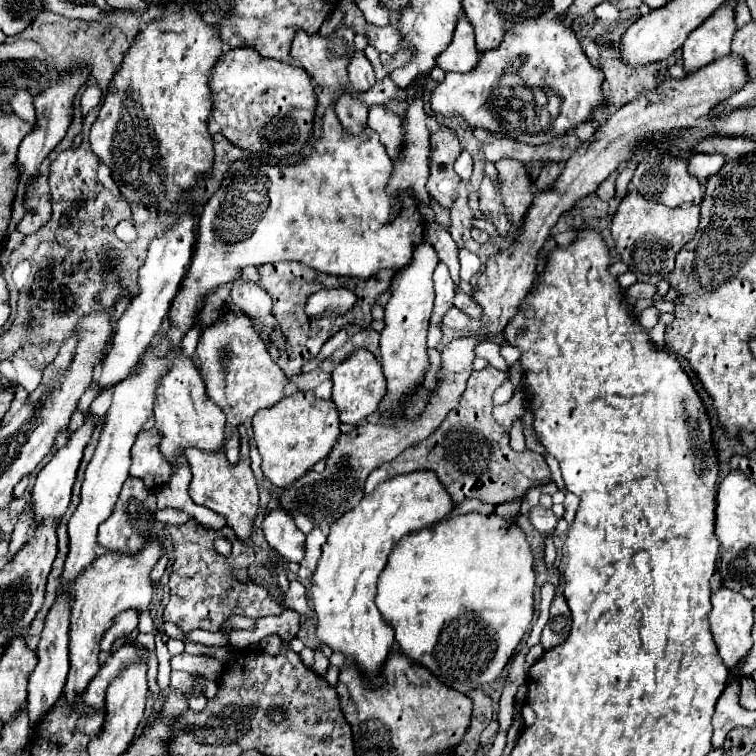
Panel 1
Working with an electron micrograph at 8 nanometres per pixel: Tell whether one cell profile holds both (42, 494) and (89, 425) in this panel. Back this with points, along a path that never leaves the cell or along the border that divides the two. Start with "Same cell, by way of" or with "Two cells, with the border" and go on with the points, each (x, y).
Same cell, by way of (66, 460)

